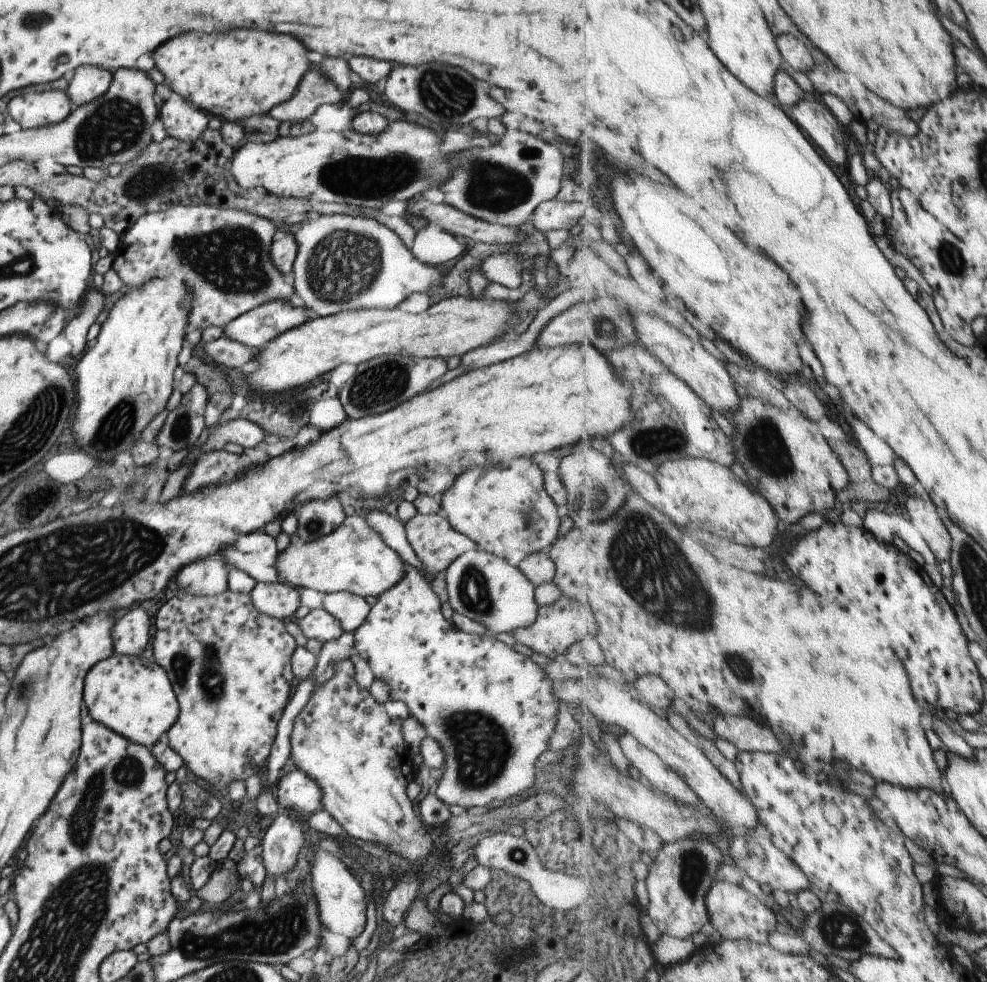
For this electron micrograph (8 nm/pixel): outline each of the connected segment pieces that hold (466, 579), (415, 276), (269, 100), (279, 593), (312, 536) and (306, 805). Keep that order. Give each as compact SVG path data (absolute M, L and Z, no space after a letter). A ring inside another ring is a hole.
M480 549L469 550L451 562L443 576L451 609L485 626L489 635L513 632L535 622L538 605L534 600L534 587L518 567L510 566L499 557Z
M349 214L310 216L293 232L293 240L297 240L297 254L290 282L295 296L317 317L356 309L391 309L408 294L427 294L443 280L443 268L421 264L391 229L374 219Z
M229 30L215 34L187 32L179 34L153 52L157 70L168 81L171 92L179 95L209 117L227 122L239 122L254 114L268 114L277 104L286 102L297 89L303 72L309 68L305 46L285 34L269 34L259 30Z
M279 581L268 584L257 582L247 596L257 612L286 623L293 620L293 614L300 605L300 596L293 587Z
M339 495L327 500L307 500L297 512L297 529L295 538L301 542L319 540L331 534L346 518L348 511L341 508Z
M292 767L291 772L277 780L275 795L280 808L289 808L301 813L322 810L319 786L301 770Z

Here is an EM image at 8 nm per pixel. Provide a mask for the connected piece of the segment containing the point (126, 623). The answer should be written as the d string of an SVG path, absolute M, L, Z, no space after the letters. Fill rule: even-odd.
M129 608L113 626L115 654L139 657L149 642L149 620L141 608Z

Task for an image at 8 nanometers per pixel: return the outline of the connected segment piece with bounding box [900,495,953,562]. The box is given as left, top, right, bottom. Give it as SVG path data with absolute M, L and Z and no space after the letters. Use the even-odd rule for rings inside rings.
M908 495L900 498L904 502L903 506L907 510L911 522L917 526L938 561L950 561L953 540L949 530L945 528L943 512L939 512L931 500L923 500L919 496Z

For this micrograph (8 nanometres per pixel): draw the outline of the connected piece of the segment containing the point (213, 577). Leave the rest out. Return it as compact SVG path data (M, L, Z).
M207 556L185 564L175 574L175 588L184 594L193 596L214 596L227 589L227 570L219 556Z

